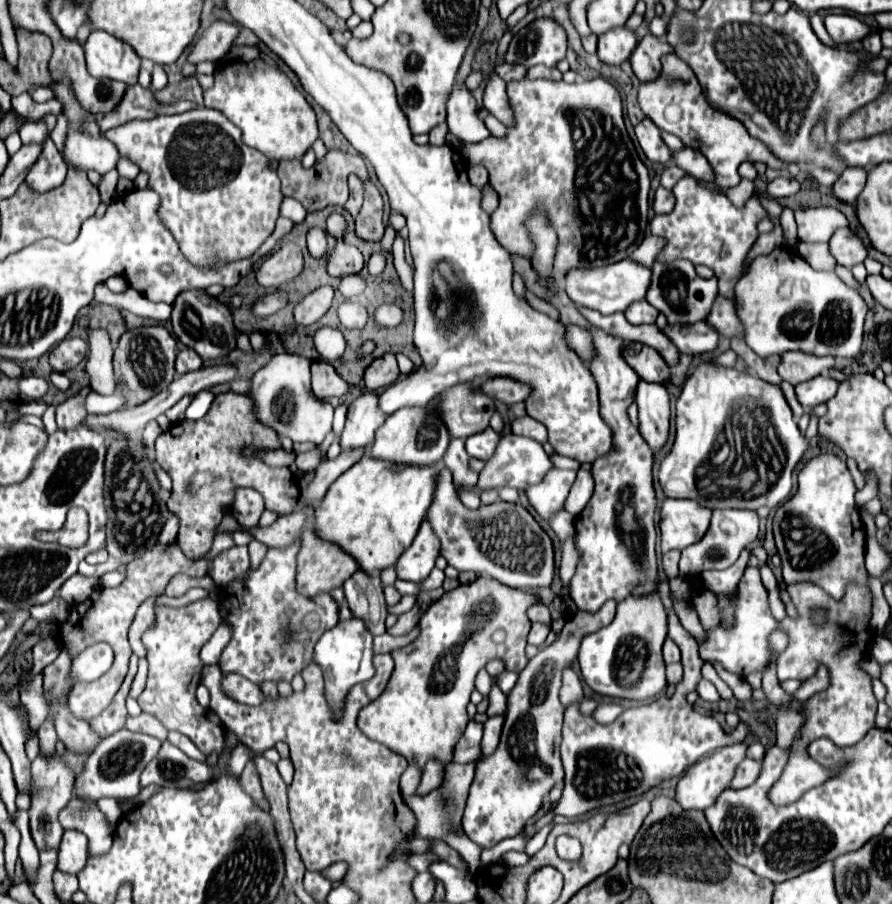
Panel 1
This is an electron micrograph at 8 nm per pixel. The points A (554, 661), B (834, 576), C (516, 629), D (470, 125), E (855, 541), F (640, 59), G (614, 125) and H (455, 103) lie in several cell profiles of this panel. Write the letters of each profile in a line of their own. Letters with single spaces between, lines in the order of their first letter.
A
B E
C
D H
F
G

